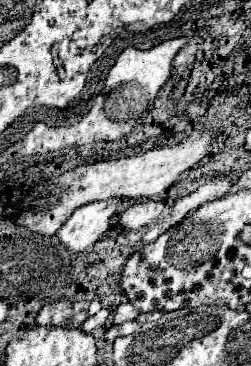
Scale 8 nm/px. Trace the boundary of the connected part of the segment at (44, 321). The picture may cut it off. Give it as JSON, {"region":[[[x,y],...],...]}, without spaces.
{"region":[[[55,301],[47,303],[35,317],[37,325],[43,327],[65,327],[65,329],[79,329],[87,319],[87,301],[71,303],[71,301]]]}

